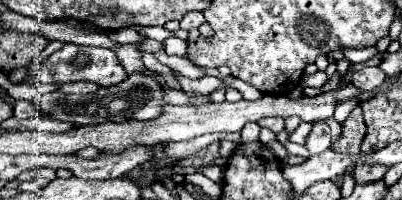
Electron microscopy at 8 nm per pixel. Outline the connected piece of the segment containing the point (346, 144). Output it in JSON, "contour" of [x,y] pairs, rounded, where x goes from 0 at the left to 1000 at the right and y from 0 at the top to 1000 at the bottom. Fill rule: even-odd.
{"contour":[[[886,530],[871,580],[851,610],[851,670],[846,690],[826,720],[826,750],[836,760],[866,760],[876,780],[896,770],[896,720],[900,720],[900,680],[910,670],[910,620],[900,600],[900,540]]]}

